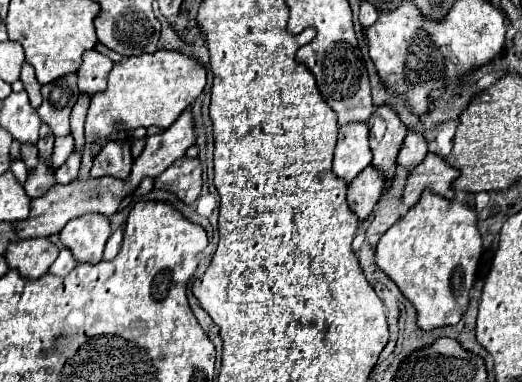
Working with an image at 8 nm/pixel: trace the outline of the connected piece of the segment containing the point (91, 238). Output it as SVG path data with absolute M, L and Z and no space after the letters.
M85 214L83 218L71 220L59 234L65 248L71 250L77 262L99 264L103 260L103 248L111 236L109 220L99 214Z

